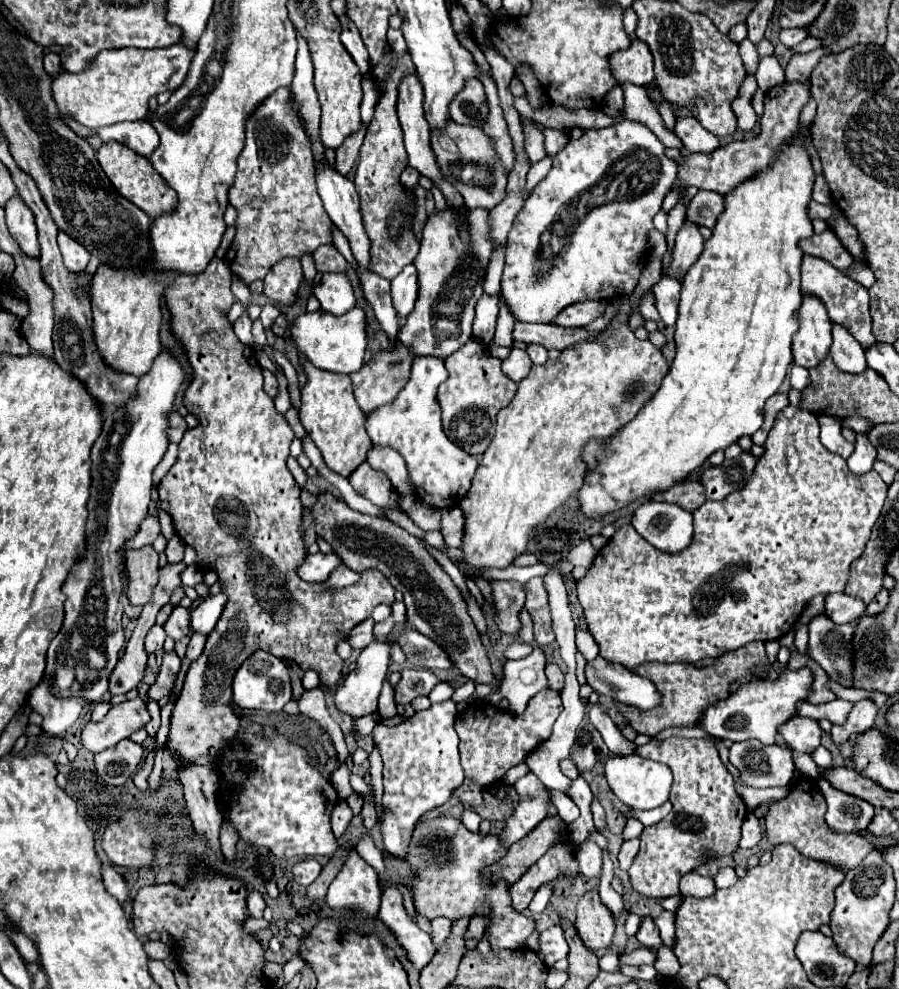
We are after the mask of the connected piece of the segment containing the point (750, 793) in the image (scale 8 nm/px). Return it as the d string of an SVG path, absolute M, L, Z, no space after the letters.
M735 783L735 790L744 801L749 812L759 807L763 802L781 800L790 791L790 785L784 787L773 787L766 789L754 789L739 783Z

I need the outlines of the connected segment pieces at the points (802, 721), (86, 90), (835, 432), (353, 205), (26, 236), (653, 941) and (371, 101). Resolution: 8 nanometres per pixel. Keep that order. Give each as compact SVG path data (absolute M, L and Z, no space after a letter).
M792 716L788 722L784 722L784 724L778 728L778 734L782 734L784 742L786 742L794 752L812 754L812 752L820 746L822 730L820 730L820 726L818 726L816 720Z
M174 44L164 50L102 50L82 72L70 74L60 70L54 76L52 92L64 120L70 116L78 124L96 130L114 122L142 120L148 112L148 100L164 90L176 90L186 78L190 62L192 56L182 48L182 44Z
M818 416L818 420L820 420L820 442L830 452L848 458L852 454L854 446L842 438L842 434L840 434L840 430L842 430L840 420L834 418L834 416Z
M324 158L316 164L316 184L318 184L318 194L322 198L326 214L338 226L338 230L350 240L350 248L354 252L354 258L360 262L360 266L368 268L370 240L368 240L368 236L364 232L364 226L362 226L362 214L360 214L360 204L358 204L358 194L354 190L354 184L346 176L338 174Z
M12 196L6 202L4 210L6 210L6 224L8 224L12 238L20 244L24 254L38 258L40 248L36 240L36 222L34 222L34 214L30 212L30 208L26 208L20 196Z
M644 916L642 918L642 924L640 924L640 930L636 932L636 938L646 948L658 950L662 946L662 940L658 936L658 928L654 926L654 918L652 916Z
M362 80L362 90L364 90L364 98L362 98L362 122L368 124L372 120L374 114L374 106L378 102L378 96L374 92L374 84L372 80Z

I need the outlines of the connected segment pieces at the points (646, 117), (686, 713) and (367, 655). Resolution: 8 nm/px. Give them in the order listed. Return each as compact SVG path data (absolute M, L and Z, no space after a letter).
M624 84L622 86L624 90L624 118L628 120L638 120L642 124L646 124L654 134L660 136L660 140L666 144L666 148L676 148L676 150L682 150L684 144L682 140L678 140L676 134L672 134L664 120L660 118L658 110L654 108L648 92L644 86L636 86L636 84Z
M754 642L754 644L746 644L738 650L724 652L716 658L716 662L712 666L704 666L704 668L696 668L694 664L686 664L686 662L642 664L642 668L638 668L634 672L638 672L640 676L646 676L648 680L652 680L656 684L656 688L660 688L662 708L656 708L656 710L650 710L650 712L638 712L636 708L626 708L624 704L618 704L618 706L620 706L622 714L628 718L630 726L640 734L654 736L668 726L696 726L698 716L704 712L706 706L718 702L718 700L724 700L732 694L730 686L736 680L754 676L752 674L754 666L760 666L766 672L770 670L770 660L766 658L766 652L764 652L764 642Z
M390 634L386 640L372 640L372 644L368 644L360 656L358 656L358 664L356 670L350 672L336 688L336 706L344 712L348 712L350 716L366 716L378 710L378 696L382 692L382 684L388 680L388 668L392 664L392 644L396 644L394 636Z

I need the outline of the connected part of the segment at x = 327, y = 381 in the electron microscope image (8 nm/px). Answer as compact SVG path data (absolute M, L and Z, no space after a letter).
M300 358L300 364L306 372L306 386L300 390L300 422L306 428L308 436L314 440L322 458L330 470L342 476L350 476L372 448L372 440L366 434L366 412L354 400L354 388L350 376L338 376L334 372L322 372L310 364L310 360Z

